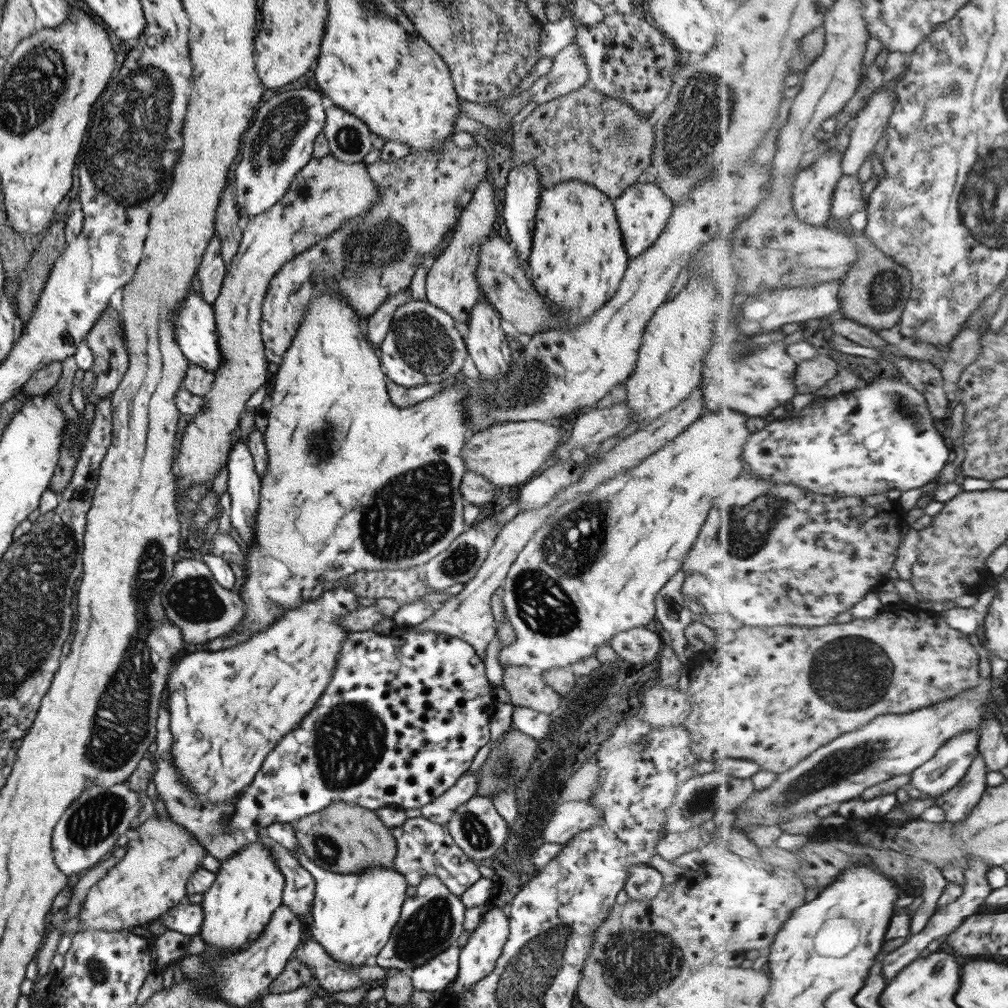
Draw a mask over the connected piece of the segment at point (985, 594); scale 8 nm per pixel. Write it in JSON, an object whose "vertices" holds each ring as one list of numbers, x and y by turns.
{"vertices":[[991,587,986,588,977,594,976,603,970,608,956,607,943,612,935,612,939,615,951,628,955,628,964,634,974,633,978,625,985,623,985,617,993,599,994,592]]}

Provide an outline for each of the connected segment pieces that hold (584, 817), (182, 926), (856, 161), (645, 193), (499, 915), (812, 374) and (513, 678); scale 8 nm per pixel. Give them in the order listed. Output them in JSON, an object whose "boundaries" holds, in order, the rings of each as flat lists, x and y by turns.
{"boundaries":[[[589,802,558,803,543,827,542,839,545,843,563,844,571,835,594,825,600,819,601,813,598,806]],[[184,901,167,909,156,920,162,921,170,931,180,932,187,936,197,935,203,920,203,911,199,903]],[[881,89,873,95,864,109,855,118,857,126,851,133,851,144,843,160,843,172,848,176,856,176,865,164,867,156,873,153,873,148,881,140,883,132,891,122,895,112,896,92]],[[644,181,627,187,612,202,616,221,620,228,619,238,629,258,639,256,655,242,666,225,673,205,656,184,649,184]],[[491,907,482,914,479,924,468,934,465,945,460,948,458,954,458,973,451,982,448,993,455,998,460,992,465,992,475,982,481,980,487,973,493,970,494,964,500,955,502,946,508,935,508,917,504,915,501,907]],[[825,355,814,356,810,361,798,365,795,375,795,384,799,393,816,393,834,379,838,374,838,362]],[[503,665,502,672,502,686,503,690,507,692,509,698,508,701,512,705,519,705,522,707,527,707,536,710,540,713,545,713,546,715,553,712,557,706,559,706,560,695,551,690,551,687,547,686,541,675,535,669,532,670,529,667,519,667,519,666,505,666]]]}

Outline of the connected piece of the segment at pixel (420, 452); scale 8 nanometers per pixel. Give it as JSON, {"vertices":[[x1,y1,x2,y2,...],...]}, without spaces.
{"vertices":[[321,291,312,296,303,320,296,326,296,331,283,353,282,362,278,365,275,383,271,393,271,407,266,413,267,426,262,435,264,447,268,454,264,475,260,478,259,502,255,514,253,527,253,543,245,554,244,583,239,590,239,598,244,602,243,618,231,633,209,640,202,645,202,649,209,652,231,648,238,642,245,642,252,634,271,626,287,608,295,602,313,598,317,594,315,586,319,582,333,582,344,580,358,570,406,569,407,567,423,566,431,558,449,547,451,540,457,538,467,528,464,525,462,510,464,502,460,495,459,485,464,475,465,467,460,452,466,437,468,437,468,420,464,415,464,404,460,400,466,398,467,391,463,385,457,383,450,387,443,387,434,392,429,398,422,400,413,407,397,408,389,400,386,391,386,376,380,365,378,355,369,344,366,336,359,329,359,318,348,305,345,297,339,293]]}

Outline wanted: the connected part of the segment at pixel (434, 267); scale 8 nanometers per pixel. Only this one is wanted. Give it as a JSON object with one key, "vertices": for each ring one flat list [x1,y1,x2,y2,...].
{"vertices":[[485,172,483,180,479,181,469,199,467,206,461,211,454,226,454,233,447,247,429,263,425,276,425,298,432,306,447,312,454,322,467,324,470,310,477,302,477,298,483,297,475,280,476,254,478,246,486,239,486,236,494,232,492,226,495,220,495,201,493,201,493,180]]}

